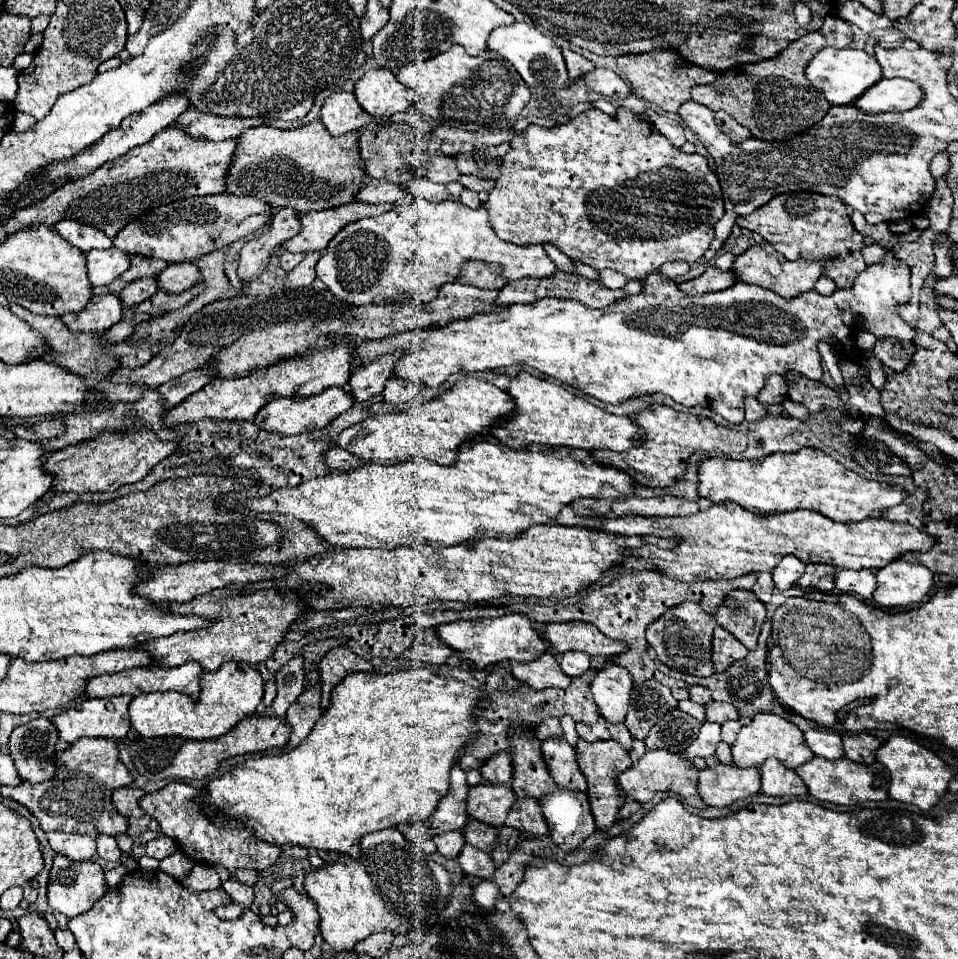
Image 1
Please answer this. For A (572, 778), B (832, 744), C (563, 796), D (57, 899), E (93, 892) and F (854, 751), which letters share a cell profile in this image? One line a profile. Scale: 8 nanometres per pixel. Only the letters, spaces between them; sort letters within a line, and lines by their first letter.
A
B
C
D E
F

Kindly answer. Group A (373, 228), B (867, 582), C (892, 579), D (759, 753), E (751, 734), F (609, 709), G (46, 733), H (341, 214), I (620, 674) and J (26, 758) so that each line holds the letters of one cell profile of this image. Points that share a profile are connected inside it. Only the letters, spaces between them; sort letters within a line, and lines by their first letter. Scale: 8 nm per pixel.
A
B
C
D E
F I
G J
H

